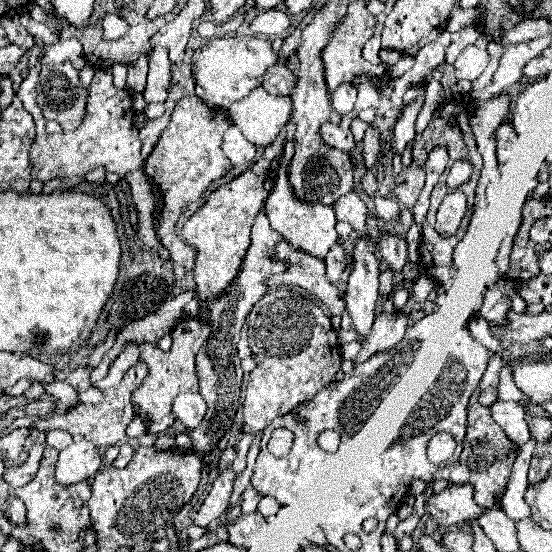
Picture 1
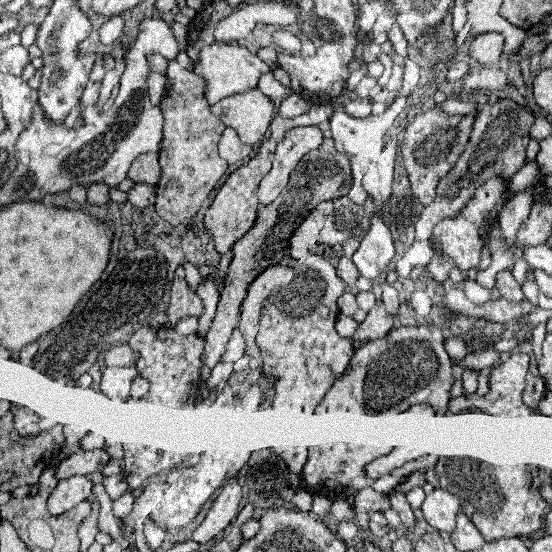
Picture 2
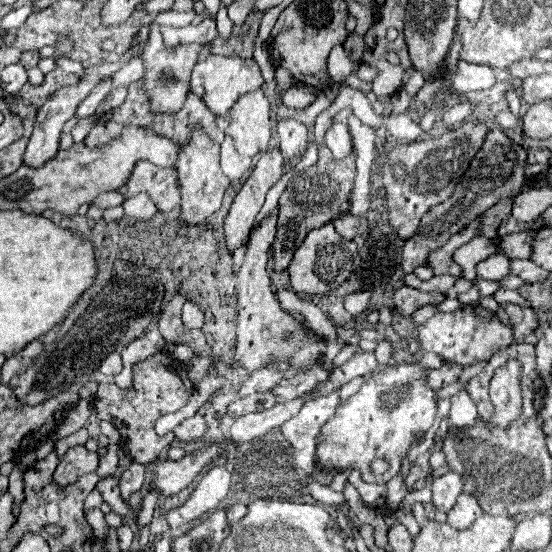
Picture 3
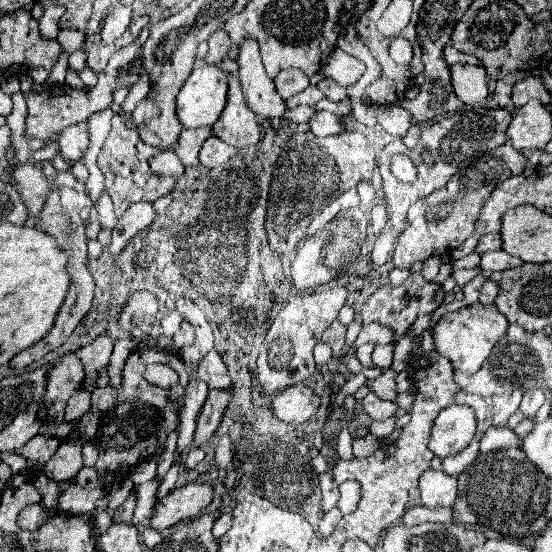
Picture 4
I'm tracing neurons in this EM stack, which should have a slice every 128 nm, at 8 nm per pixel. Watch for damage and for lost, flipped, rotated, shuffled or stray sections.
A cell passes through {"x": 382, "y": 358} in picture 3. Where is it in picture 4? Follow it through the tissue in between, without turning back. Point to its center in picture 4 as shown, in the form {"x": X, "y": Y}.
{"x": 382, "y": 410}

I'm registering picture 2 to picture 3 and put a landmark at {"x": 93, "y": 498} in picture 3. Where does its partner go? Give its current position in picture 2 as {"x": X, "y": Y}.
{"x": 87, "y": 527}

